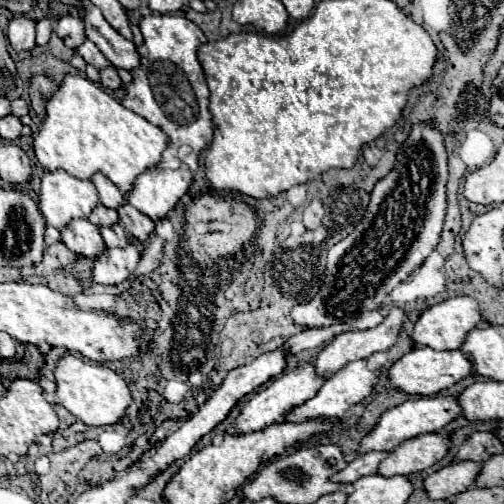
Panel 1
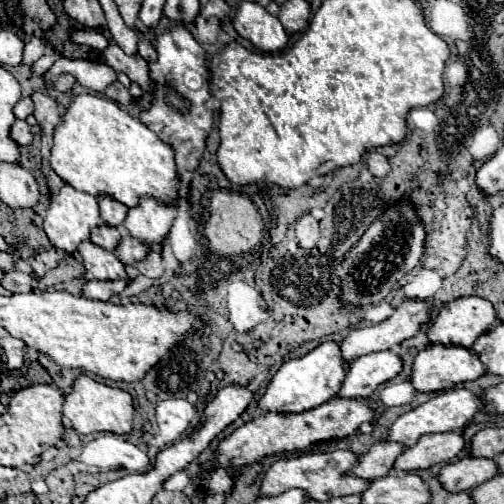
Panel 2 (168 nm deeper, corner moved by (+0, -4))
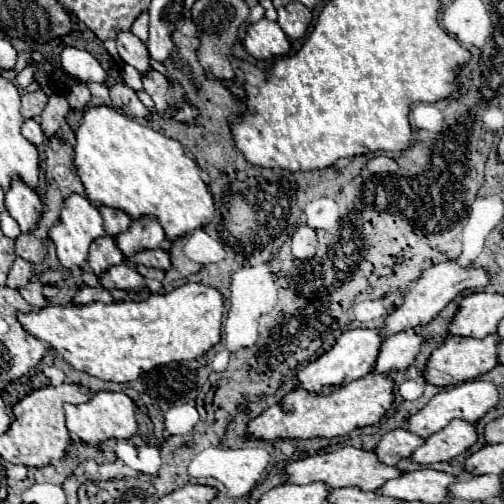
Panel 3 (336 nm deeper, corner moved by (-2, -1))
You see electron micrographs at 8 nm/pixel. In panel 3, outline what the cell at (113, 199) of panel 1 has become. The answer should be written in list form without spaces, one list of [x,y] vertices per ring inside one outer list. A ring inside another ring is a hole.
[[[100,205],[98,209],[100,209],[102,217],[104,217],[104,229],[106,229],[106,235],[116,237],[118,233],[122,233],[122,231],[126,231],[126,229],[130,227],[130,221],[132,221],[132,219],[130,219],[124,211],[112,209],[112,207],[104,207],[104,205]]]

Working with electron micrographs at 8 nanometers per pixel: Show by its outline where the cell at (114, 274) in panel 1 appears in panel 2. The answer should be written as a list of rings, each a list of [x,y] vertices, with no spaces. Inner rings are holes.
[[[88,280],[82,288],[82,294],[92,300],[110,300],[112,296],[118,296],[126,288],[126,282],[94,282]]]

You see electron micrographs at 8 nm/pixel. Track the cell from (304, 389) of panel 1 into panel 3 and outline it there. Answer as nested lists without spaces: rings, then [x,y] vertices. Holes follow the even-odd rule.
[[[354,329],[354,331],[344,331],[340,333],[340,337],[336,339],[336,343],[332,345],[330,351],[326,351],[324,355],[320,355],[316,361],[308,363],[306,367],[298,369],[298,389],[304,391],[312,391],[316,395],[330,395],[332,391],[336,391],[336,387],[344,387],[350,381],[356,381],[364,375],[370,373],[376,357],[378,357],[378,349],[382,345],[382,337],[378,329]]]

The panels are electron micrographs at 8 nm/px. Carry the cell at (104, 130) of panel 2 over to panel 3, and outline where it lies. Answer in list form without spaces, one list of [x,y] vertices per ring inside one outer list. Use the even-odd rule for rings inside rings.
[[[98,105],[90,107],[84,111],[80,125],[76,129],[76,145],[74,145],[74,167],[78,171],[78,177],[82,179],[82,185],[86,189],[86,197],[90,201],[96,201],[106,207],[122,209],[130,217],[138,219],[146,213],[154,215],[160,225],[166,231],[166,237],[174,241],[176,237],[204,227],[214,219],[216,207],[214,199],[208,191],[208,185],[202,181],[200,171],[192,159],[184,155],[184,147],[176,141],[170,139],[146,125],[140,125],[126,115],[122,115],[118,109],[108,107],[108,105]]]

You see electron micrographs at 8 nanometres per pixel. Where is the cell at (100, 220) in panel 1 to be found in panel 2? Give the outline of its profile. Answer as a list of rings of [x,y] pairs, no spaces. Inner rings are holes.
[[[106,224],[98,226],[98,230],[92,230],[92,236],[90,236],[90,240],[92,240],[96,246],[100,246],[100,248],[104,248],[104,250],[108,250],[108,252],[118,246],[120,238],[122,238],[122,236],[120,236],[118,228],[110,230],[110,226],[106,226]]]

